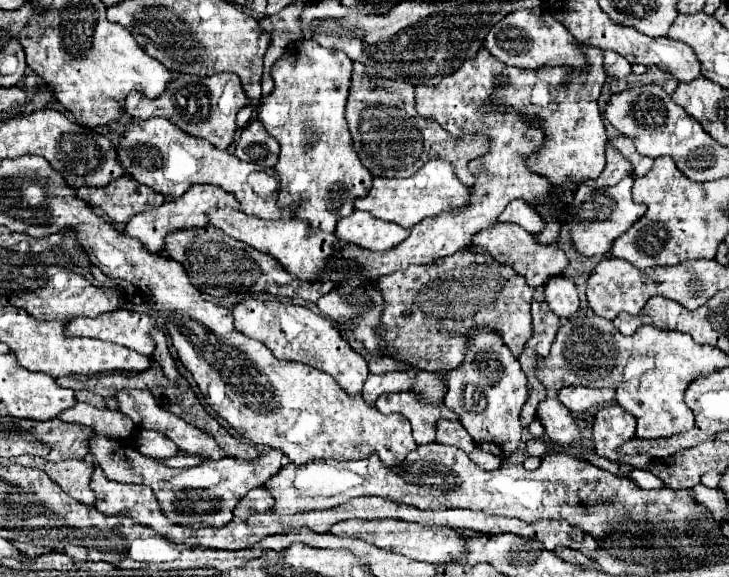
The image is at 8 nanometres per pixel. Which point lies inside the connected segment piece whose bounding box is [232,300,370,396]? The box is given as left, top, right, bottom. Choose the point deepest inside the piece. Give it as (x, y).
(293, 332)

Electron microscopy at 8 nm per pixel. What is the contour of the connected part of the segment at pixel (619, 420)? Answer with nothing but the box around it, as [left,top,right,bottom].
[594,406,652,470]

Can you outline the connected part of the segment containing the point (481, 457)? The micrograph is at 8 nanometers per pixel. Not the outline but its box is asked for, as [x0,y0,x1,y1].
[470,448,502,470]

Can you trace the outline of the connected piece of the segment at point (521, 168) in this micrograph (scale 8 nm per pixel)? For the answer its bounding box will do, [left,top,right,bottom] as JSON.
[346,48,634,278]

